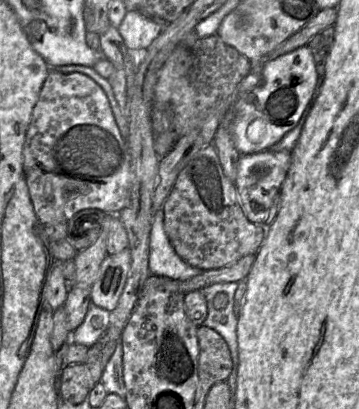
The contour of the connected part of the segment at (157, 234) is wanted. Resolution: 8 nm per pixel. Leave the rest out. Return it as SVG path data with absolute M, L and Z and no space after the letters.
M159 209L153 217L149 238L148 266L151 275L188 280L204 272L186 263L175 252L164 230L164 212Z

